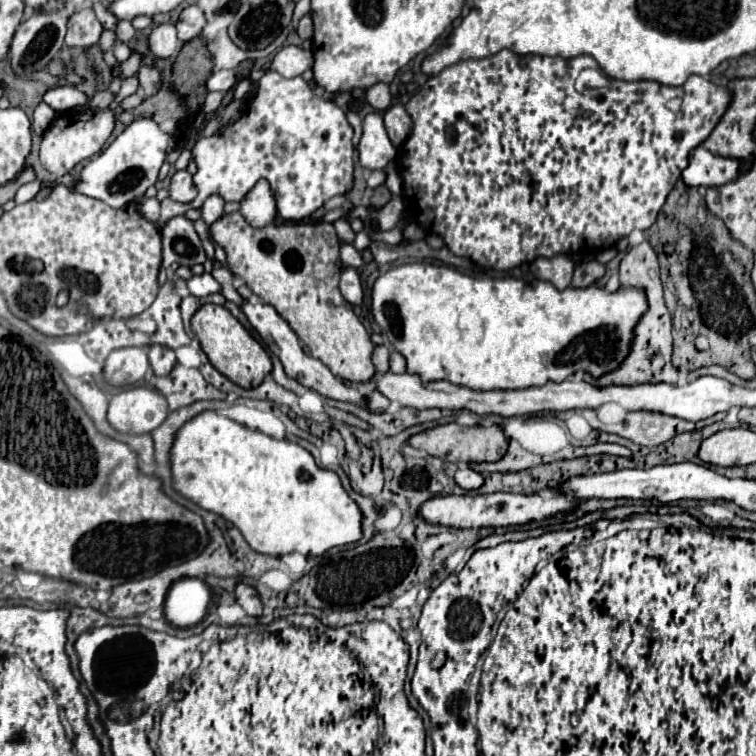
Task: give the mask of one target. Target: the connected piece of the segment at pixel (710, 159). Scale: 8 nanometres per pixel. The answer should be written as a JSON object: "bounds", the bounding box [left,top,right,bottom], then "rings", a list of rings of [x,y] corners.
{"bounds":[683,146,745,186],"rings":[[[697,146],[691,150],[689,166],[683,170],[683,180],[687,186],[721,186],[737,178],[737,174],[745,168],[741,160],[721,158]]]}

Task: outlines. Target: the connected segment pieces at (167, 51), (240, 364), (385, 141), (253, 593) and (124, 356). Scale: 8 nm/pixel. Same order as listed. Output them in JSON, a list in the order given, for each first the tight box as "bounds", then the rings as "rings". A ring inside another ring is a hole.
[{"bounds":[149,24,182,58],"rings":[[[157,24],[149,34],[149,50],[155,58],[176,57],[182,48],[173,24]]]},{"bounds":[191,304,271,388],"rings":[[[203,304],[191,318],[191,328],[201,342],[203,352],[207,354],[209,362],[231,382],[239,384],[241,388],[253,388],[263,382],[263,378],[271,370],[271,358],[263,350],[263,346],[241,326],[241,322],[225,308],[217,304]]]},{"bounds":[357,112,395,170],"rings":[[[371,112],[363,118],[363,134],[357,146],[361,166],[369,170],[385,168],[389,160],[395,158],[395,146],[387,136],[383,118],[379,112]]]},{"bounds":[234,582,263,618],"rings":[[[239,582],[234,591],[236,601],[241,604],[241,608],[249,614],[259,618],[263,614],[263,602],[257,594],[257,590],[253,586],[249,586],[243,582]]]},{"bounds":[103,348,149,386],"rings":[[[119,348],[105,360],[103,376],[111,386],[129,386],[143,380],[147,370],[149,360],[143,348]]]}]

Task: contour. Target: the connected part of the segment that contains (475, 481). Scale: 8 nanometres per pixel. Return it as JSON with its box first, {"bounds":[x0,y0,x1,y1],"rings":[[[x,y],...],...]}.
{"bounds":[455,468,485,490],"rings":[[[459,468],[457,470],[457,474],[455,474],[455,482],[463,488],[463,490],[479,490],[483,484],[485,484],[485,478],[479,474],[479,472],[475,472],[475,470],[471,470],[471,468]]]}

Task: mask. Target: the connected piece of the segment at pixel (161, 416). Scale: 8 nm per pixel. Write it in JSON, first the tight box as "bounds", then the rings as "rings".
{"bounds":[107,386,169,434],"rings":[[[137,386],[115,394],[109,402],[107,420],[123,434],[147,434],[165,422],[169,410],[157,390]]]}

